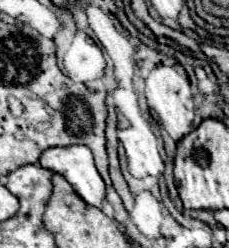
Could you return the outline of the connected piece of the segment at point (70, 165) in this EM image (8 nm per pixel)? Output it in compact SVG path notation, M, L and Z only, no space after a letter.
M74 144L48 148L40 156L40 164L52 172L62 174L86 204L102 208L106 186L94 166L94 158L88 146Z

